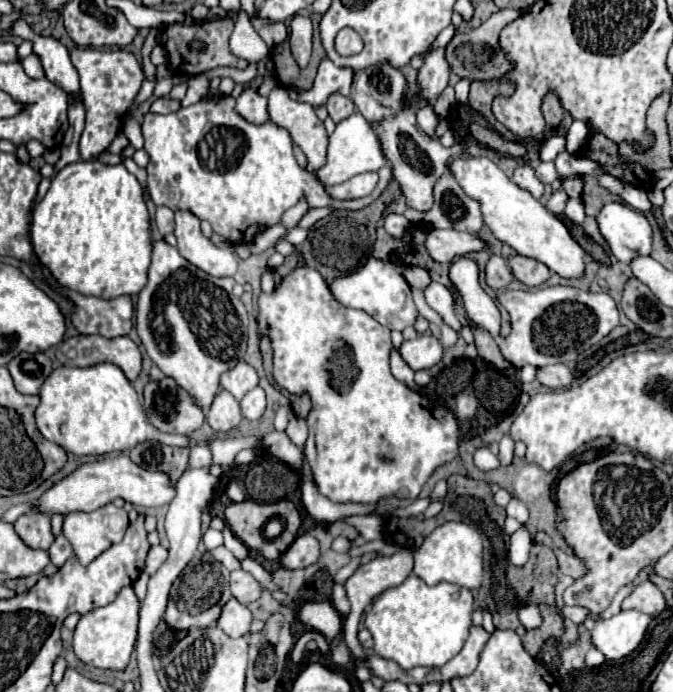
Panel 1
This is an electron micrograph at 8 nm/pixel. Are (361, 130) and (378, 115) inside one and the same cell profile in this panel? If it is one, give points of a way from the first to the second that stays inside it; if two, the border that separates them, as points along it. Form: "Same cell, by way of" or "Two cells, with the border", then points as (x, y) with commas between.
Two cells, with the border (357, 109), (373, 125), (389, 165)

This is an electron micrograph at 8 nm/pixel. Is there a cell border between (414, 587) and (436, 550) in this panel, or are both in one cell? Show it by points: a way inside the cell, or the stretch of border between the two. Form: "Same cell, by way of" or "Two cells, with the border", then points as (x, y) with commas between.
Two cells, with the border (413, 573), (422, 578), (428, 586), (436, 586), (440, 582), (450, 582), (450, 584), (469, 588), (475, 593)

